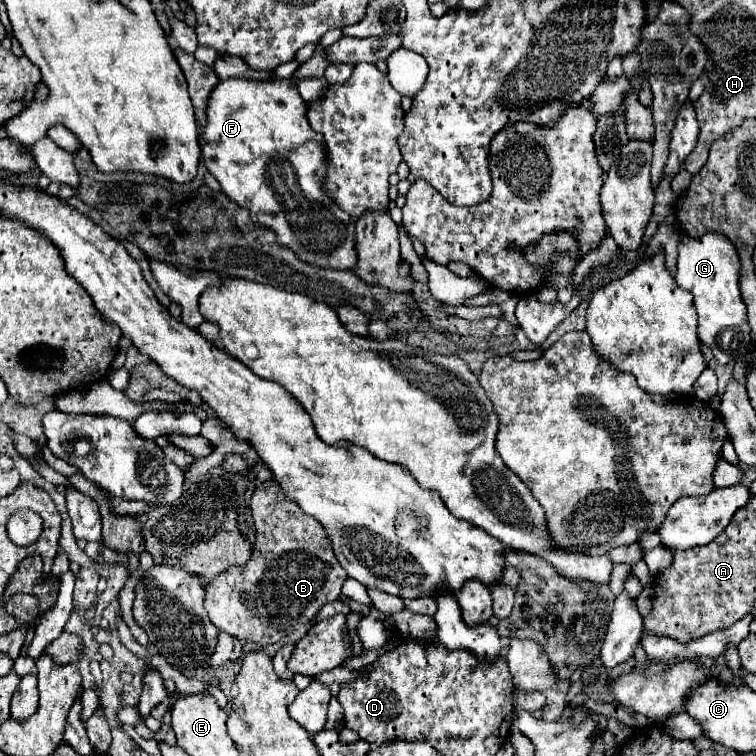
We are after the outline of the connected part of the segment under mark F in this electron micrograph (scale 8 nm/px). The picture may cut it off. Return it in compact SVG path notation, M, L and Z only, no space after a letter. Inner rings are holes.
M219 80L209 96L205 114L207 124L203 128L203 134L199 136L199 142L205 166L217 178L221 190L239 206L247 208L253 222L271 228L277 234L277 242L289 246L303 262L335 270L353 270L355 222L347 212L339 210L333 200L321 190L321 172L323 166L327 166L325 150L319 134L311 130L307 122L307 102L297 92L293 80Z

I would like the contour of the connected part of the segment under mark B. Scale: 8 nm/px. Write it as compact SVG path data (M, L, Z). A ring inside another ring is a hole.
M273 480L261 482L255 488L251 511L257 534L249 562L241 568L221 572L219 578L213 578L205 586L205 610L209 620L221 632L261 648L283 640L311 622L325 604L339 598L341 586L349 578L339 566L323 526L303 514L295 500L285 496L287 494L283 494L281 486Z

